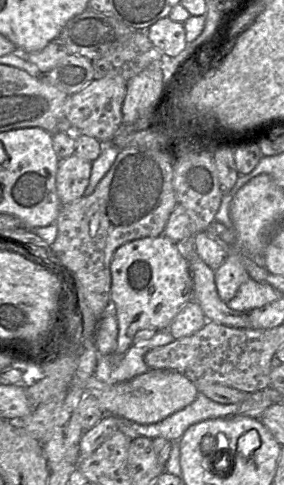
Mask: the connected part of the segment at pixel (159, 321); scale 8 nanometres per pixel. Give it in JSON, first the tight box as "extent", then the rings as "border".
{"extent":[110,235,193,355],"border":[[[164,235],[124,243],[115,251],[110,271],[111,301],[118,321],[115,355],[124,355],[141,329],[168,330],[181,307],[193,298],[190,265],[176,242]]]}

